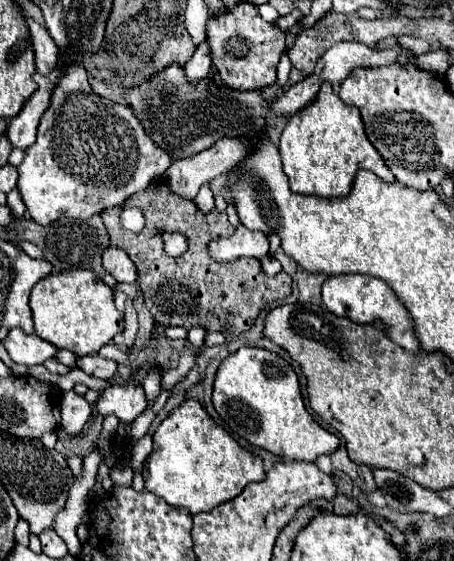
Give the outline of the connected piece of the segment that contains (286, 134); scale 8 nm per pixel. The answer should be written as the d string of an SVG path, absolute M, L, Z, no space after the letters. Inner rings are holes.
M325 82L317 92L317 98L301 108L295 116L289 116L281 134L279 152L283 160L283 172L289 178L289 186L297 194L311 194L321 198L347 196L357 170L367 168L385 182L395 182L395 176L385 166L379 152L365 136L361 112L355 106L347 106L333 92L333 86Z

